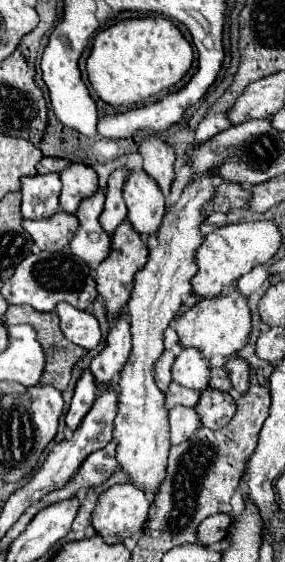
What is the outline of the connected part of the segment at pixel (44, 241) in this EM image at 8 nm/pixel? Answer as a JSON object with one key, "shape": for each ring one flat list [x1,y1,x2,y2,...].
{"shape":[[56,212,44,220,22,220,22,228,32,236,34,244,46,252,60,252,68,246,70,236,78,230,74,214]]}

